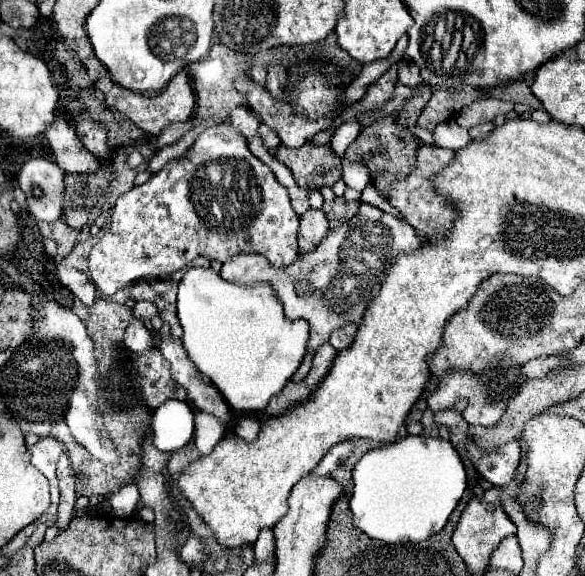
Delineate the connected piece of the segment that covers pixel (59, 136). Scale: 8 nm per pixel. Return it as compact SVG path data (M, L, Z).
M62 116L54 118L54 122L46 128L44 136L50 142L58 166L64 172L94 174L100 170L98 160L90 152L86 152L86 148L82 148L82 142L78 140L78 136L74 136L74 128Z

